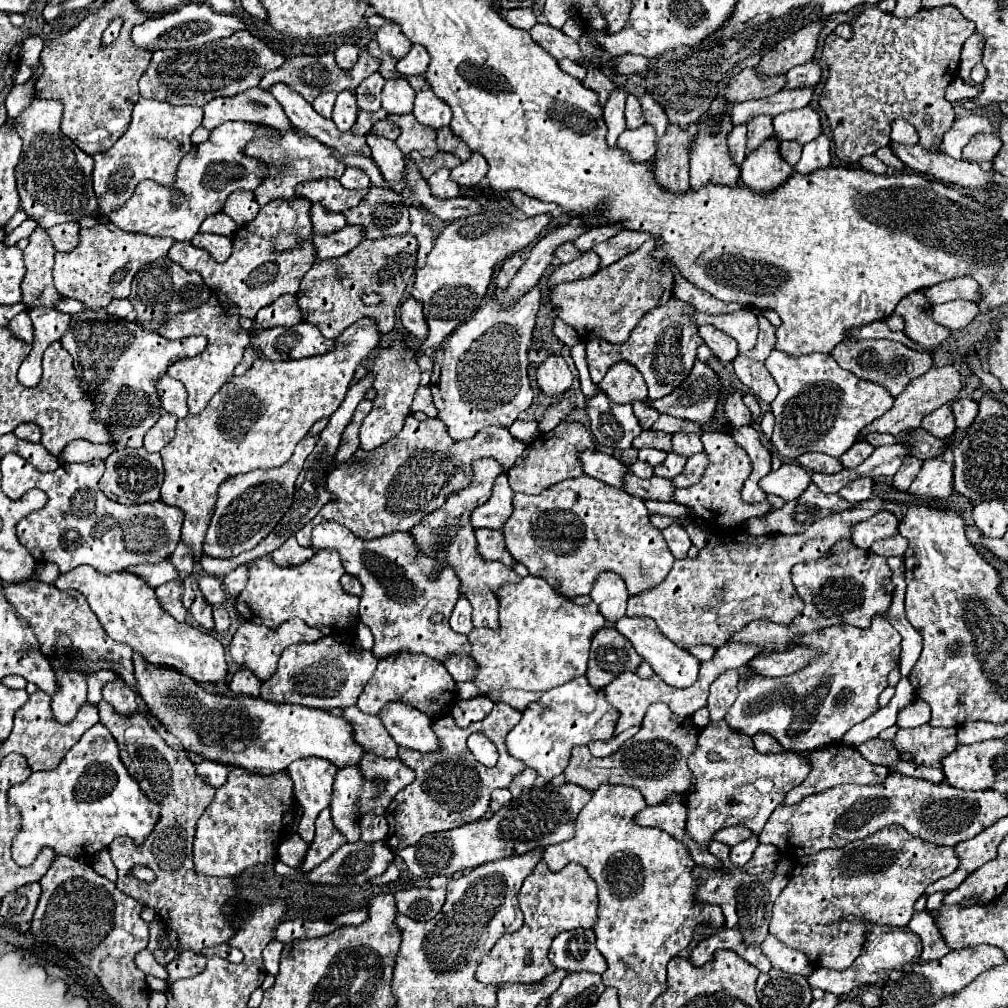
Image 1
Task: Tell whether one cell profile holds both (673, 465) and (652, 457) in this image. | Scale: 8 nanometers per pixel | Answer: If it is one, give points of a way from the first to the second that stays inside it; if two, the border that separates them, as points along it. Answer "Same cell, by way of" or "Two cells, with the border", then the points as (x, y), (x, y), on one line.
Two cells, with the border (653, 467), (662, 464), (665, 461), (665, 458), (667, 457), (668, 453)

